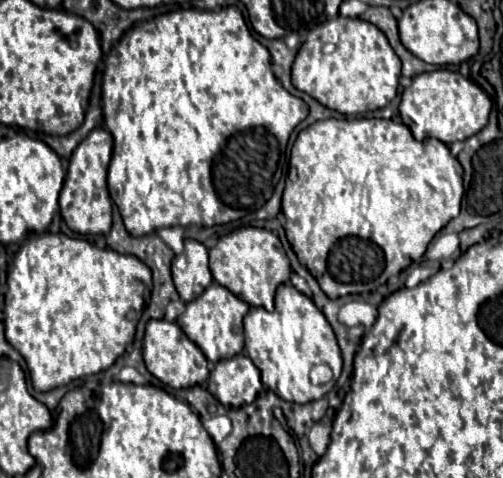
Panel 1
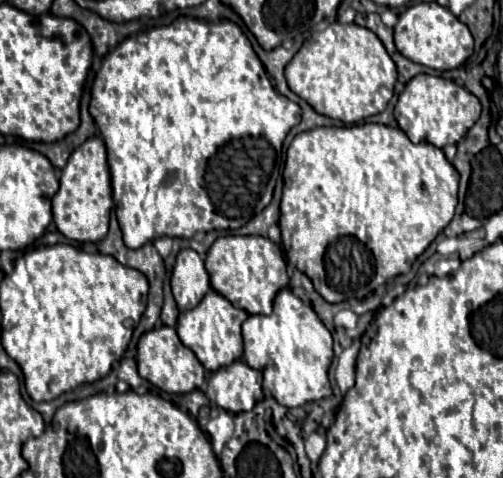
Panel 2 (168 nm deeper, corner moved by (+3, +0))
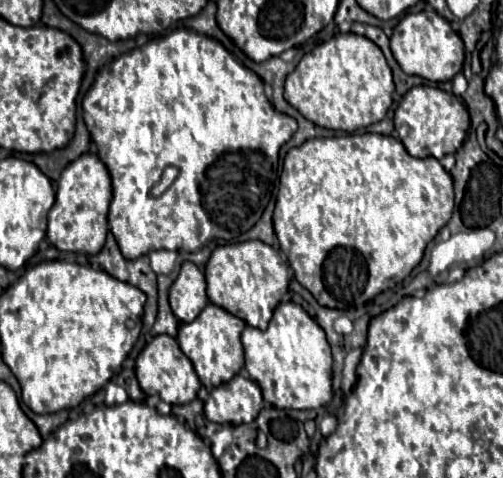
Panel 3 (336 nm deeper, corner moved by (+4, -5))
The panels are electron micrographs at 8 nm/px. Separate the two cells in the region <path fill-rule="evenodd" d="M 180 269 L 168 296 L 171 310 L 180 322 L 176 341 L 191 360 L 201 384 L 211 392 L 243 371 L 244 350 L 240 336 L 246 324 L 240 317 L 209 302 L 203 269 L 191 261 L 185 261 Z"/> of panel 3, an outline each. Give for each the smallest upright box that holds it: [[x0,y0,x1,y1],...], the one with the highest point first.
[[168,261,209,323],[176,302,245,392]]

